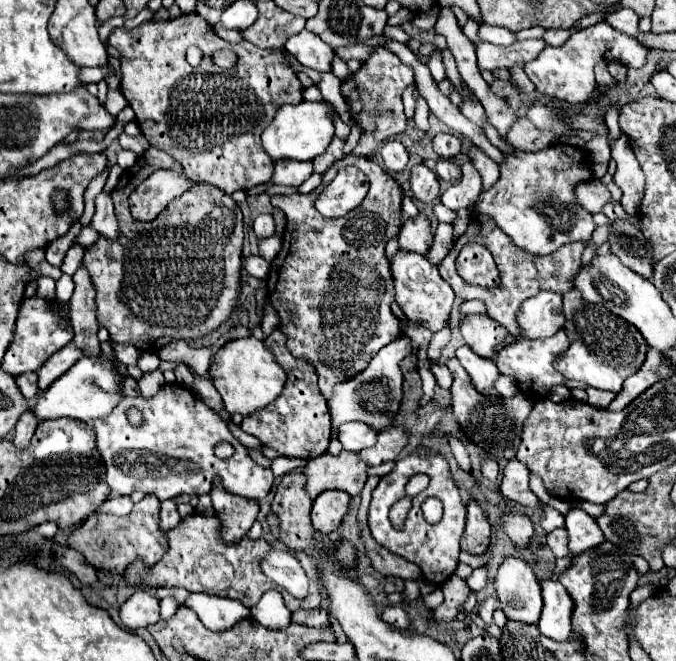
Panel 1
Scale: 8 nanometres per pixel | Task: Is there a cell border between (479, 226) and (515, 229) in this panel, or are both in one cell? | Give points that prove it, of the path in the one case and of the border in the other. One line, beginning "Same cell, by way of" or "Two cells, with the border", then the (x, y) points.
Two cells, with the border (469, 210), (476, 210), (485, 216), (490, 216), (496, 222), (496, 225), (510, 239), (514, 240), (518, 247), (536, 255), (546, 255)

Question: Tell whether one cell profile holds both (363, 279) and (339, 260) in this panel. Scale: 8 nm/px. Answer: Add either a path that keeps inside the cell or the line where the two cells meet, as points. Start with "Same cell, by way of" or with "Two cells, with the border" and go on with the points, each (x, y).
Same cell, by way of (351, 268)

